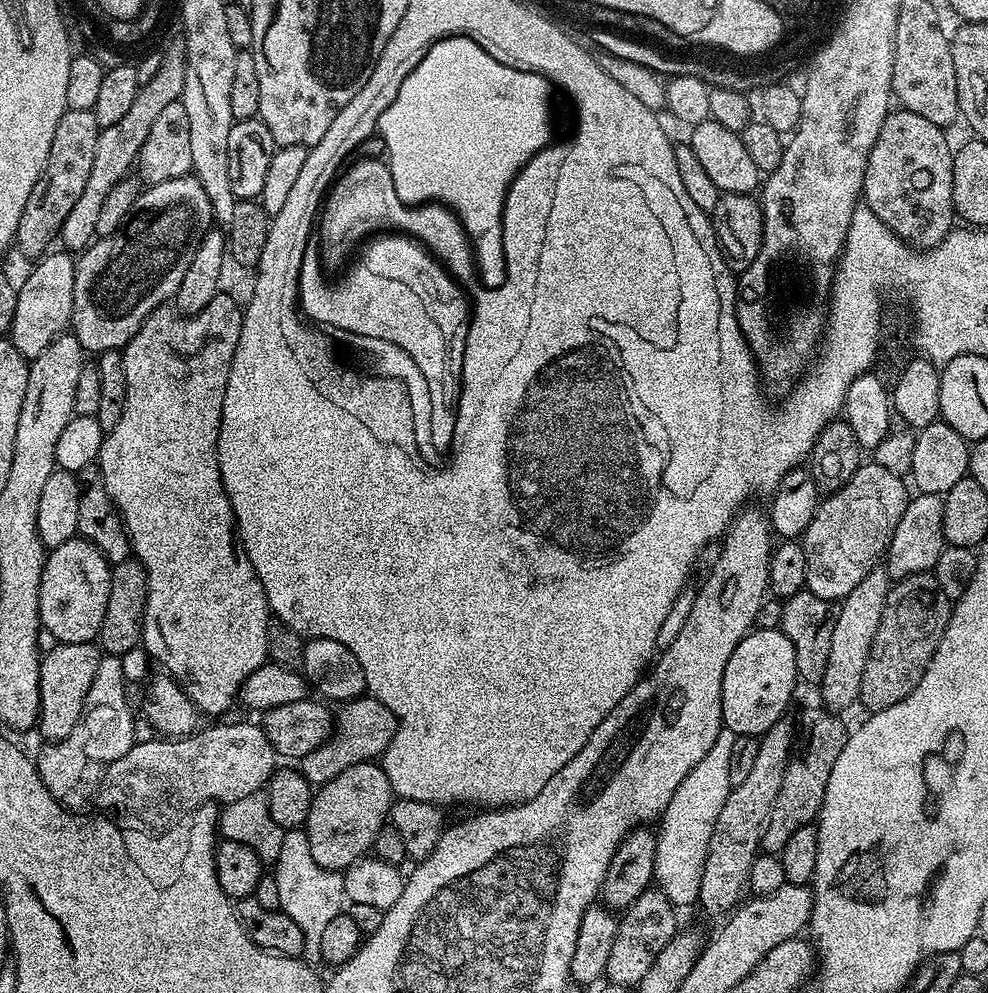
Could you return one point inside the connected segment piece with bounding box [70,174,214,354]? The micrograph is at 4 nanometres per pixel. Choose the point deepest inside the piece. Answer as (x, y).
(119, 279)

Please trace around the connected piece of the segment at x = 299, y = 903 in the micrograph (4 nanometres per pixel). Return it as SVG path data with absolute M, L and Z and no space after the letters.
M287 829L282 843L282 852L274 865L276 871L276 894L279 909L297 922L304 934L303 959L312 966L322 962L322 933L327 923L341 915L346 900L344 878L339 872L328 871L318 866L310 852L307 831Z

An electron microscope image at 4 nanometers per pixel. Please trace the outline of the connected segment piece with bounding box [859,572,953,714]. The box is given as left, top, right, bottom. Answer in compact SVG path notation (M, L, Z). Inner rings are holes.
M919 572L905 580L897 580L889 587L886 594L886 606L882 606L882 622L878 622L878 634L874 634L874 642L870 646L870 658L866 658L866 670L862 674L860 687L861 705L869 708L869 713L884 714L895 709L922 682L922 674L926 674L926 666L934 658L934 650L938 650L938 642L942 642L942 634L952 617L953 601L938 586L932 572Z

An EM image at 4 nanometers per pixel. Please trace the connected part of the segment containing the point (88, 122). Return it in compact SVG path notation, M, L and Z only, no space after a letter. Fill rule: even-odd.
M68 108L62 114L58 130L54 130L54 142L50 142L46 166L34 190L30 190L30 198L26 202L22 218L18 218L14 248L22 254L39 258L53 247L62 230L62 222L66 222L66 214L74 210L74 202L78 202L78 198L82 198L86 190L90 170L94 167L94 150L98 147L100 129L98 118L94 118L92 110Z

